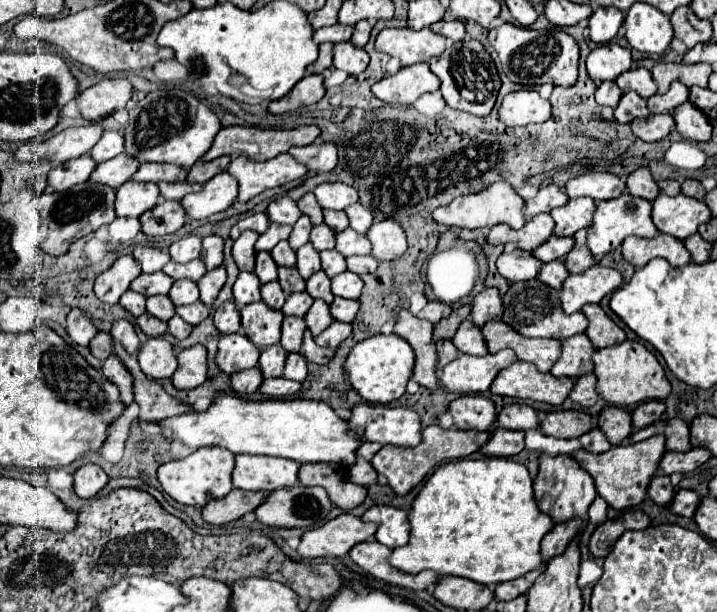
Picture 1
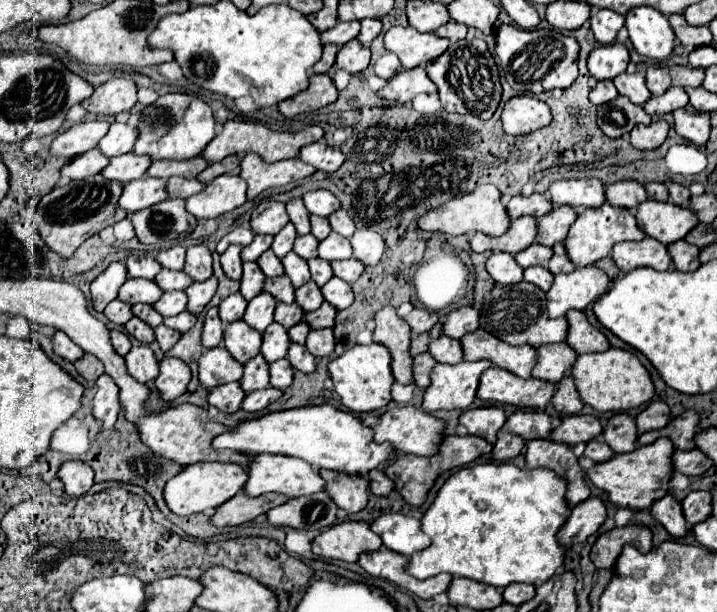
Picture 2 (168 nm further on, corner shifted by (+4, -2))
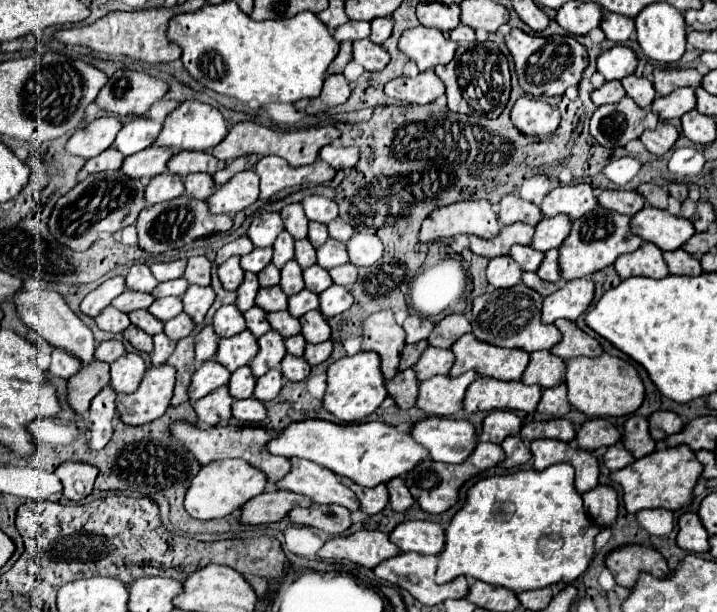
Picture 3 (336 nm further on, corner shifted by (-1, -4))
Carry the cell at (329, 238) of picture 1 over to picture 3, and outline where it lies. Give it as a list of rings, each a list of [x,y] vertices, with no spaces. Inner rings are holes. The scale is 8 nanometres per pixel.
[[[308,238],[296,240],[296,256],[294,258],[302,268],[316,264],[316,248],[312,246],[312,242]]]

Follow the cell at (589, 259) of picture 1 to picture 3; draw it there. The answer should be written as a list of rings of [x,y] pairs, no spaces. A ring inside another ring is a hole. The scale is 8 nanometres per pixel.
[[[550,250],[546,252],[546,258],[540,266],[540,270],[536,272],[540,278],[548,280],[548,282],[560,282],[562,274],[560,274],[560,264],[558,264],[558,250]]]

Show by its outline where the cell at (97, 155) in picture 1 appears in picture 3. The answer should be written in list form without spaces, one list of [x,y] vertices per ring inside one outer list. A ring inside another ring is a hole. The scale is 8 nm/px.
[[[136,116],[134,120],[130,120],[122,126],[122,130],[118,132],[112,146],[116,146],[116,150],[124,156],[136,154],[136,152],[148,148],[156,140],[160,126],[162,126],[160,122],[152,122],[144,116]]]

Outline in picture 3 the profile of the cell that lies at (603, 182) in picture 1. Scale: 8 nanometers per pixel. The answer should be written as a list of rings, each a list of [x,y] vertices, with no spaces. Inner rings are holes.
[[[580,182],[574,186],[558,186],[550,190],[544,202],[540,204],[544,216],[568,214],[572,220],[584,216],[594,208],[598,208],[598,198],[594,186],[588,182]]]

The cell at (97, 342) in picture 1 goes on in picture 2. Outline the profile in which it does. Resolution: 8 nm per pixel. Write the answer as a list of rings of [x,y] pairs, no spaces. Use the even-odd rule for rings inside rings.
[[[85,354],[83,358],[79,358],[75,362],[75,368],[87,382],[95,382],[103,374],[103,364],[91,354]]]

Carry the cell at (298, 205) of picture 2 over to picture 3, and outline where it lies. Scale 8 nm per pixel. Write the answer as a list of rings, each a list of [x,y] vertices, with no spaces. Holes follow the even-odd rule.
[[[302,204],[284,206],[280,210],[280,214],[282,214],[286,230],[294,236],[294,240],[300,240],[300,238],[308,236],[308,218],[306,218],[306,214],[302,210]]]

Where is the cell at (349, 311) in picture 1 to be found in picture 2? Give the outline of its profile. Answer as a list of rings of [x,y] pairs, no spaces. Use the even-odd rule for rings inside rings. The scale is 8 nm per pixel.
[[[321,304],[317,310],[313,312],[307,312],[303,316],[303,320],[313,328],[313,330],[321,330],[321,328],[333,328],[335,324],[335,314],[337,310],[331,306],[331,304]]]

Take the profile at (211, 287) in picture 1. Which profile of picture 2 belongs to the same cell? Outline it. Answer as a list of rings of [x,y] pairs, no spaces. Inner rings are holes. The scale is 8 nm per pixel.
[[[215,276],[207,278],[205,282],[193,282],[185,290],[185,294],[187,294],[187,312],[199,314],[209,304],[215,290],[217,290],[217,278]]]

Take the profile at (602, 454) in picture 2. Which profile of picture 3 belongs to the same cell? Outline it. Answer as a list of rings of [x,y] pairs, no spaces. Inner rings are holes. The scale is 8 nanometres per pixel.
[[[614,444],[606,450],[604,454],[604,466],[610,468],[610,470],[620,470],[620,468],[626,468],[628,464],[632,464],[634,458],[632,454],[628,454],[628,450],[624,450],[624,446],[620,444]]]

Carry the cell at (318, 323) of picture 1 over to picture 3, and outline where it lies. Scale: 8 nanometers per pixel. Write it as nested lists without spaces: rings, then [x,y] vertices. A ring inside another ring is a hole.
[[[296,334],[296,336],[290,336],[284,340],[286,344],[286,350],[294,356],[302,356],[304,354],[304,348],[306,348],[306,340],[302,338],[302,334]]]

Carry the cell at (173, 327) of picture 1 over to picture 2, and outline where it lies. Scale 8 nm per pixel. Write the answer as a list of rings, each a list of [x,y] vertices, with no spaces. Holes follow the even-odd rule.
[[[157,326],[155,328],[155,340],[159,342],[159,346],[161,346],[161,350],[163,352],[167,352],[167,350],[171,350],[171,346],[175,346],[175,342],[179,340],[179,332],[175,332],[175,330],[171,330],[171,328],[167,328],[167,326]]]

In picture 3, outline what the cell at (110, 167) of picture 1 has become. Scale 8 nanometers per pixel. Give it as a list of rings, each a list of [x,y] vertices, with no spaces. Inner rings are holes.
[[[148,146],[142,152],[126,156],[120,170],[130,178],[146,178],[146,176],[152,178],[152,176],[166,172],[166,162],[172,154],[174,154],[174,150]]]

